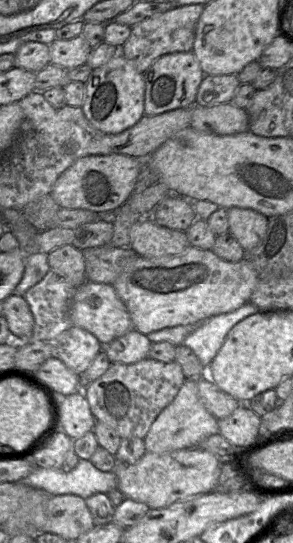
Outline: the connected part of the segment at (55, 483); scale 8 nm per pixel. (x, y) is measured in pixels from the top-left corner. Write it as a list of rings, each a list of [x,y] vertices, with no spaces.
[[[79,459],[71,472],[34,466],[31,473],[18,482],[42,489],[50,495],[74,494],[84,500],[117,488],[117,476],[113,471],[101,471],[86,459]]]

